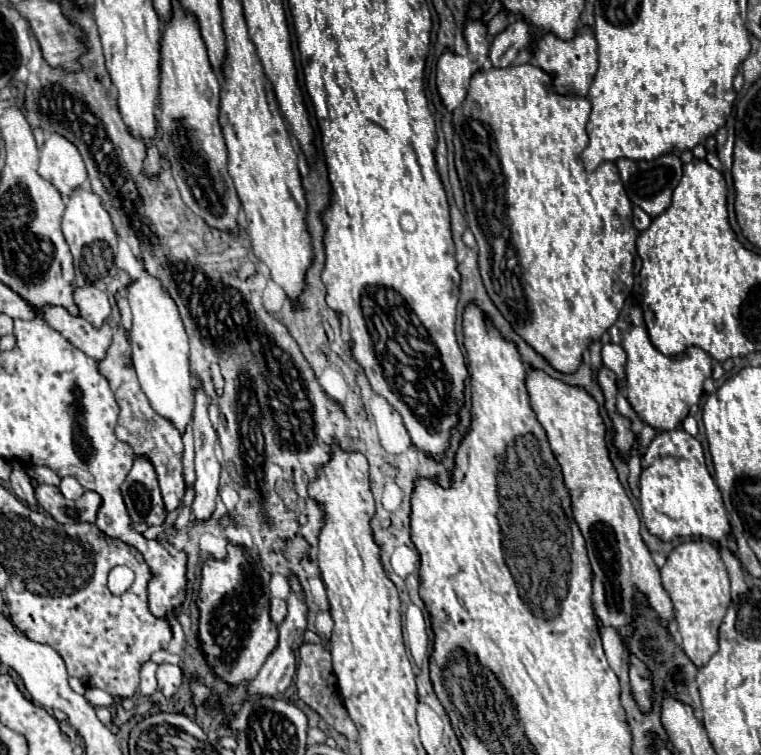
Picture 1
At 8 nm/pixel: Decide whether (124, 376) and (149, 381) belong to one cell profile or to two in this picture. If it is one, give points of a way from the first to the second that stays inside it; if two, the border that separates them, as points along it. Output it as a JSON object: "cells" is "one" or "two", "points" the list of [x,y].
{"cells":"two","points":[[129,337],[132,348],[131,366],[134,367],[137,373],[139,386],[149,399],[151,408],[159,416],[162,416],[163,419]]}

